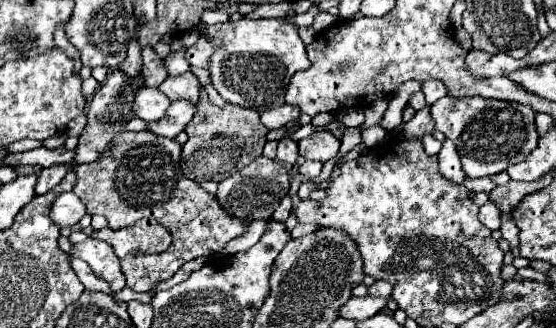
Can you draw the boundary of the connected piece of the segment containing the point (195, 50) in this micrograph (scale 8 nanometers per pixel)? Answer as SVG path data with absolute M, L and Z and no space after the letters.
M203 34L203 36L199 36L199 40L191 48L187 48L187 60L191 66L199 66L199 68L209 70L209 60L215 54L215 50L217 48L211 44L209 36Z

